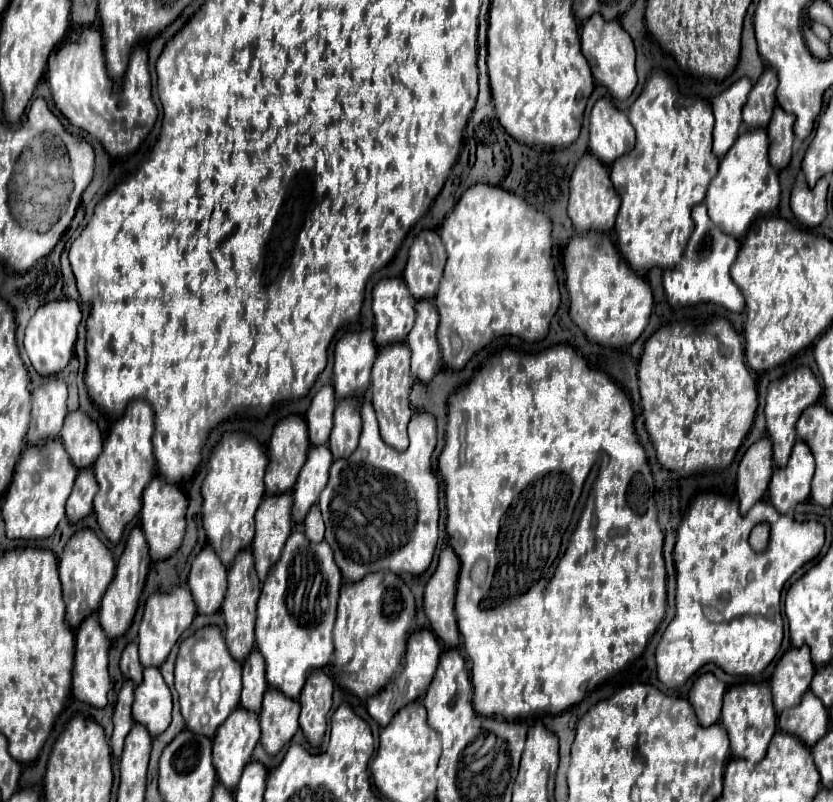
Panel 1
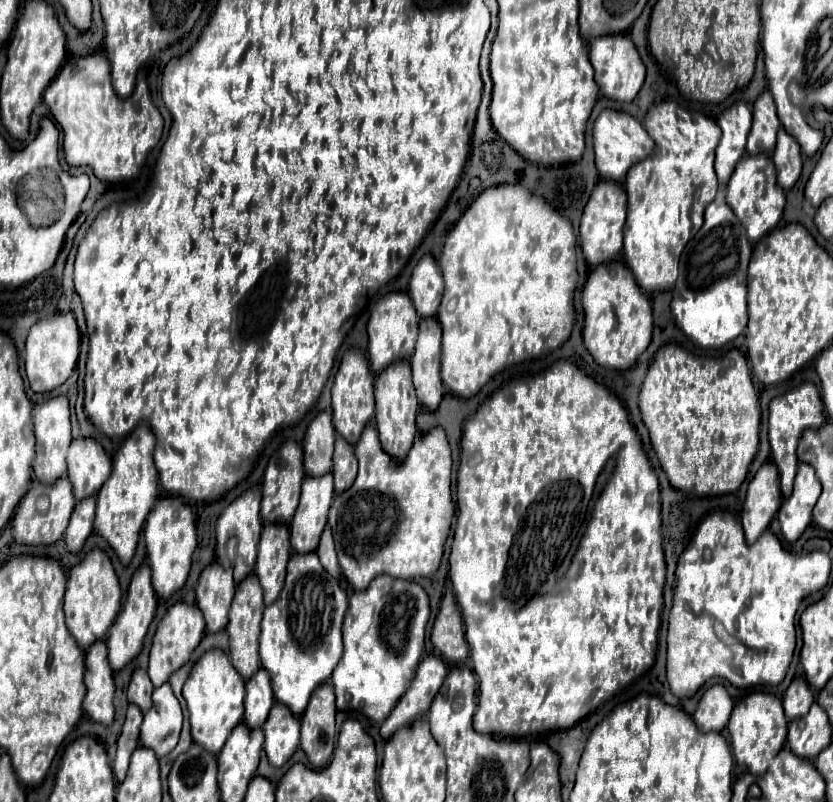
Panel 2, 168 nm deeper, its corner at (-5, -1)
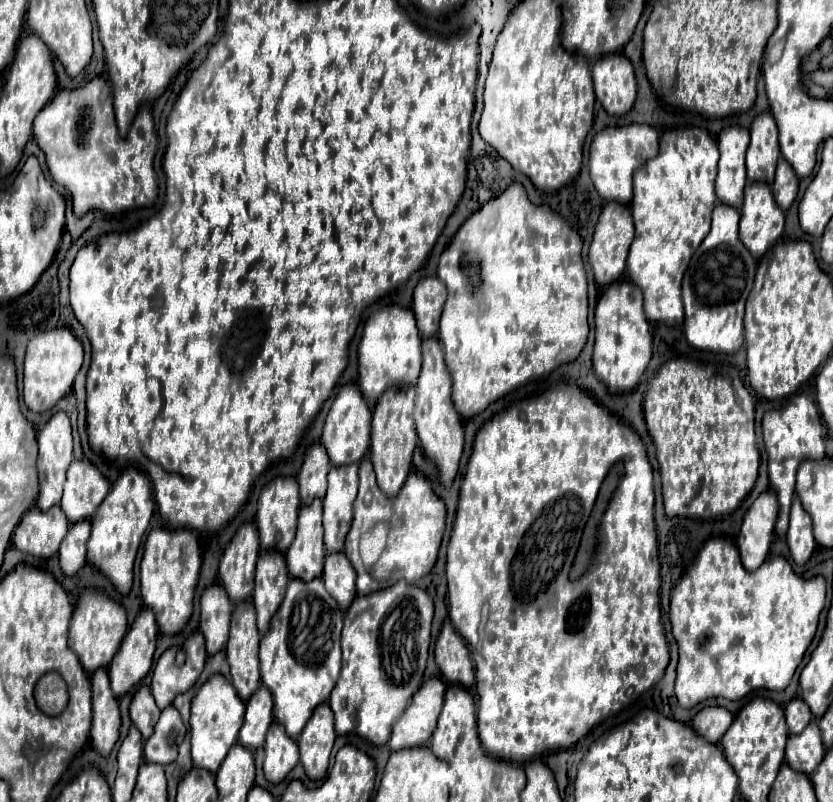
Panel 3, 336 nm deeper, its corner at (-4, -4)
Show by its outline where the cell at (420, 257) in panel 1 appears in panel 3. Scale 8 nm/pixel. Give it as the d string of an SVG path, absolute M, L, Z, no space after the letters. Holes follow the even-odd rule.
M438 277L422 279L414 291L412 311L422 337L438 335L438 321L446 301L446 285Z

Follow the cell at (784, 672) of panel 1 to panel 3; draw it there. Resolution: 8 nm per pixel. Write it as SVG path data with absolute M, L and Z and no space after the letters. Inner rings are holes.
M792 699L786 705L784 713L786 713L786 723L788 723L790 733L802 733L804 727L812 721L812 713L810 713L808 705L802 703L800 699Z

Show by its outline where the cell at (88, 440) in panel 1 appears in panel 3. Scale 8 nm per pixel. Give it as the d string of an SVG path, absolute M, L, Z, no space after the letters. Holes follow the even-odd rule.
M74 459L68 469L60 507L70 523L90 521L92 513L96 513L100 507L100 501L104 501L108 489L110 485L106 483L104 475L90 461Z

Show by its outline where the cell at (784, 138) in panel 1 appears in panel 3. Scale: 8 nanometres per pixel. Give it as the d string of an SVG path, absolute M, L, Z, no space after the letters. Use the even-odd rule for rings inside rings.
M784 159L778 161L776 179L772 183L772 193L776 193L776 203L784 211L790 209L790 205L794 203L794 199L798 195L798 179L796 179L792 167Z

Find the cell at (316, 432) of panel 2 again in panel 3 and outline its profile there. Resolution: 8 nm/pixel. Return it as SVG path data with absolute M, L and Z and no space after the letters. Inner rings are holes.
M320 443L312 445L308 449L302 469L298 473L302 505L310 505L314 499L324 497L328 469L330 469L330 463L328 463L328 455L324 453L324 447Z

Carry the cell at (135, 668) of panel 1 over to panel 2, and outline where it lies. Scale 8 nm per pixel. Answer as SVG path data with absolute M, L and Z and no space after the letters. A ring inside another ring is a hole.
M135 668L129 682L129 702L137 704L143 712L147 712L151 708L151 694L153 694L153 684L147 676L147 670Z

